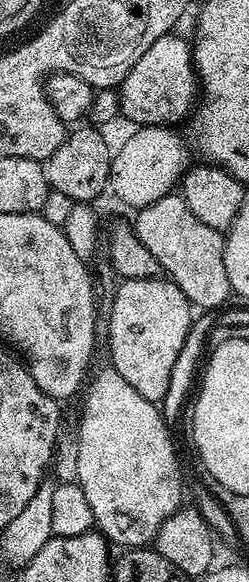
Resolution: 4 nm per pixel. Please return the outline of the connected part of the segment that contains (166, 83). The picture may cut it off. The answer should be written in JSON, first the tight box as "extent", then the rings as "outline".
{"extent":[117,33,200,127],"outline":[[[172,33],[165,37],[157,37],[153,45],[149,45],[145,57],[137,61],[137,65],[123,78],[117,88],[119,92],[119,109],[122,118],[135,123],[139,127],[161,127],[179,125],[192,114],[200,94],[198,78],[195,74],[193,47],[179,36]]]}

